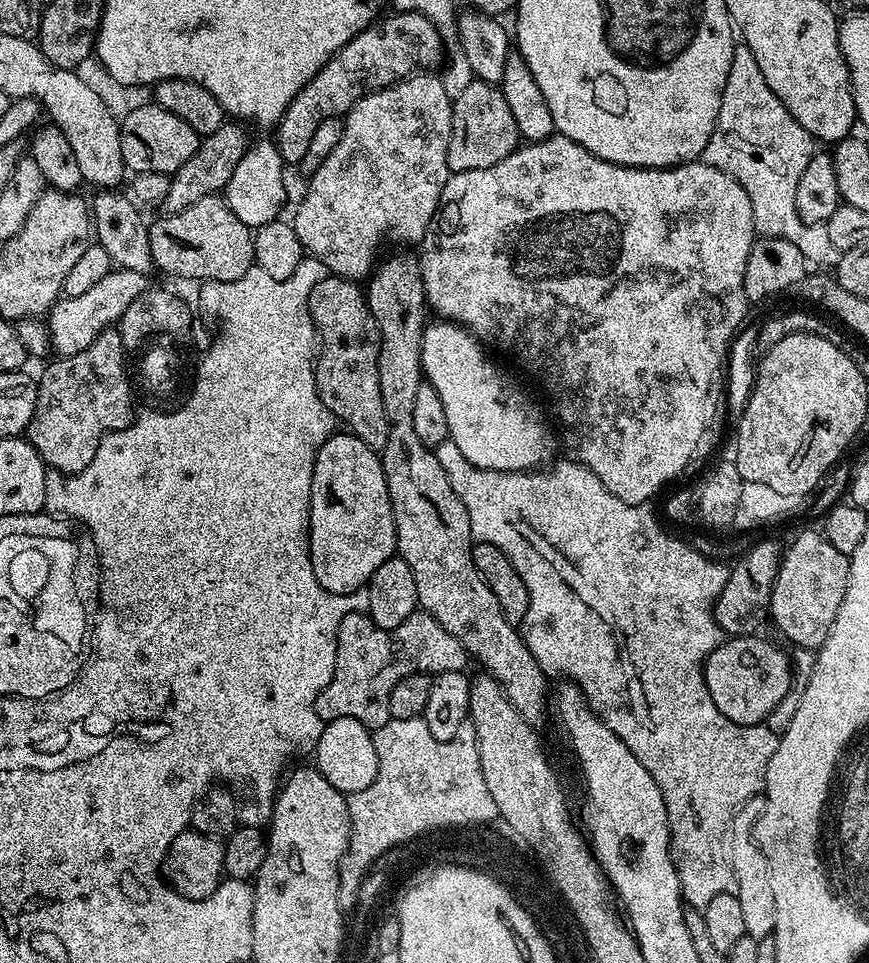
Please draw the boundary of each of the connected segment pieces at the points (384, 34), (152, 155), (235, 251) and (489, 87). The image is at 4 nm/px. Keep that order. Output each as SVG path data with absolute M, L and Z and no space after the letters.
M393 11L391 15L388 17L385 15L369 24L349 44L342 46L336 55L328 59L326 66L322 66L322 70L314 74L314 78L310 78L310 82L306 82L302 90L298 90L290 106L286 106L279 124L274 128L274 133L276 132L274 143L285 165L298 166L302 158L306 158L310 138L314 138L314 130L318 130L318 126L322 126L326 118L335 116L343 118L361 98L369 96L371 92L377 92L380 88L389 88L399 80L405 80L406 77L419 73L421 70L436 70L441 67L446 56L446 51L444 52L446 41L440 36L435 26L422 13Z
M154 102L140 104L125 114L124 120L119 121L120 125L120 149L124 159L124 167L129 173L137 172L177 172L198 150L201 137L182 118L176 114L170 114L162 106Z
M223 195L201 198L194 206L161 217L149 223L148 237L153 265L166 275L195 282L234 282L255 265L253 229L247 228L230 210Z
M473 79L466 90L452 101L452 129L446 150L449 173L494 166L494 162L502 162L502 158L516 151L519 140L520 131L514 126L510 106L506 106L506 98L497 85Z

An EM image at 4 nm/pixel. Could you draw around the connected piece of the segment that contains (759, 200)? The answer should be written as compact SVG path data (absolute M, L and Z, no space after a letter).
M743 42L737 43L732 49L730 74L726 74L726 86L722 90L716 125L710 134L710 142L706 142L704 147L703 163L715 164L718 170L733 176L742 190L746 190L752 203L752 223L760 236L777 236L786 242L794 242L809 265L820 264L822 266L819 267L832 268L840 260L841 252L830 246L830 234L826 234L824 224L804 224L794 206L794 190L798 190L798 178L802 178L802 170L806 170L806 162L810 162L813 154L812 135L798 126L774 90L766 86L766 78L762 78L762 70L758 70L754 54L750 54Z

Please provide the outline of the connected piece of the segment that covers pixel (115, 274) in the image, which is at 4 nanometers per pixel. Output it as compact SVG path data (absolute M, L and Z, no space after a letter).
M114 270L106 274L106 278L102 278L102 282L95 284L91 290L86 290L86 294L57 299L46 316L48 333L52 339L52 352L57 357L62 357L86 350L86 346L90 346L90 342L94 342L94 338L98 338L98 334L102 334L105 328L119 325L130 302L134 302L134 298L138 298L143 292L149 291L149 288L149 277L137 272Z

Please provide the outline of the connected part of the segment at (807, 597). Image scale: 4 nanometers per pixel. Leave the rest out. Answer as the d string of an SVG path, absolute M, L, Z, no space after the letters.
M819 531L798 533L792 545L783 549L772 587L770 620L790 643L796 644L792 646L816 650L826 642L846 594L848 561L849 557L834 550Z

